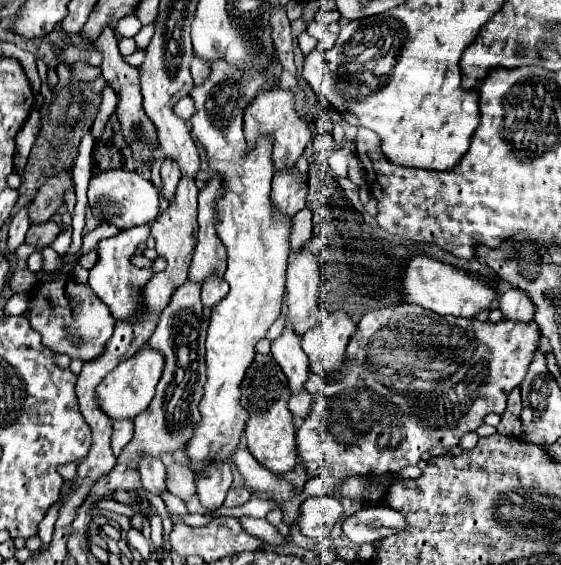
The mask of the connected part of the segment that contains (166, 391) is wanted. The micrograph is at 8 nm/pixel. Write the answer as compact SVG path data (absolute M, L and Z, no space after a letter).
M185 281L173 293L149 341L153 349L163 351L167 361L165 361L163 379L157 385L157 393L151 405L135 417L135 435L119 455L119 463L125 465L127 469L139 469L139 461L145 455L161 459L161 455L165 453L173 455L175 451L183 451L187 441L193 437L195 427L201 421L199 401L203 397L203 387L207 383L203 345L205 345L209 321L203 317L203 305L199 293L201 293L201 285Z

